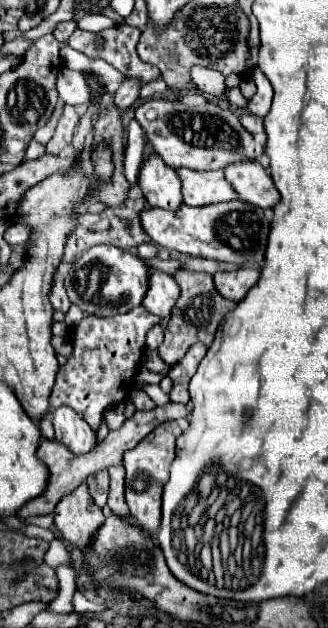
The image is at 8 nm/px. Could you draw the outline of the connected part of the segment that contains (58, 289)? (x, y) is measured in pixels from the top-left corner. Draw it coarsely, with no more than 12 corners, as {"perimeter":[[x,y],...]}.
{"perimeter":[[56,276],[52,288],[52,306],[66,314],[70,300],[62,276]]}

